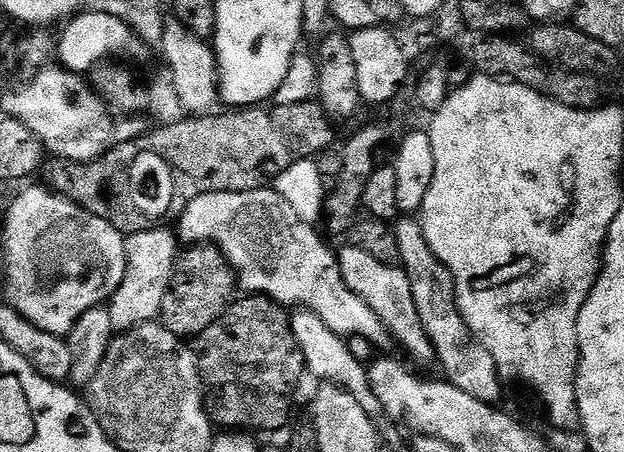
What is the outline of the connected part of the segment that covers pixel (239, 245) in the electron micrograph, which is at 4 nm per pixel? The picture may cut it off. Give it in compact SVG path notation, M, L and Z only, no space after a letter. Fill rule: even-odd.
M275 188L256 189L250 193L208 193L195 199L185 208L185 214L179 219L179 237L186 246L216 246L220 256L228 262L236 273L236 284L249 295L269 297L282 307L297 305L302 310L314 313L340 337L352 339L362 337L370 341L375 348L381 349L390 344L391 338L385 324L347 287L337 262L338 254L325 246L325 241L316 233L314 226L295 215L294 208L279 195Z

